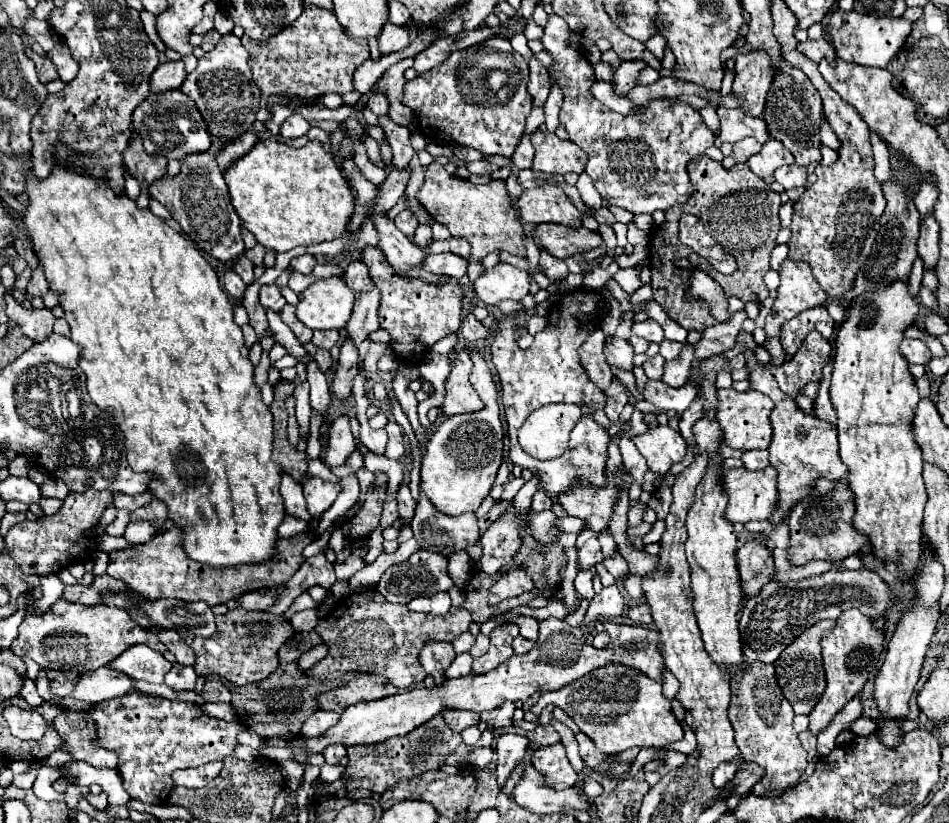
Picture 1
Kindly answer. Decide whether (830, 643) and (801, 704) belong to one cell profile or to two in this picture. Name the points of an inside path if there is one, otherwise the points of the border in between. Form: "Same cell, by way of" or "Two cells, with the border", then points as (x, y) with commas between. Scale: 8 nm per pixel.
Two cells, with the border (808, 716), (815, 709), (826, 688), (826, 674), (823, 668), (823, 657), (821, 656), (821, 638), (835, 627), (836, 621)

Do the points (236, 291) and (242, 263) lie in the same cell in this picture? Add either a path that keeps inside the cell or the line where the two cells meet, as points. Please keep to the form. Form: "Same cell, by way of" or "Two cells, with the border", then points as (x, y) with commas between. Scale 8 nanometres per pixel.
Two cells, with the border (233, 269), (233, 272), (236, 272), (248, 285)

